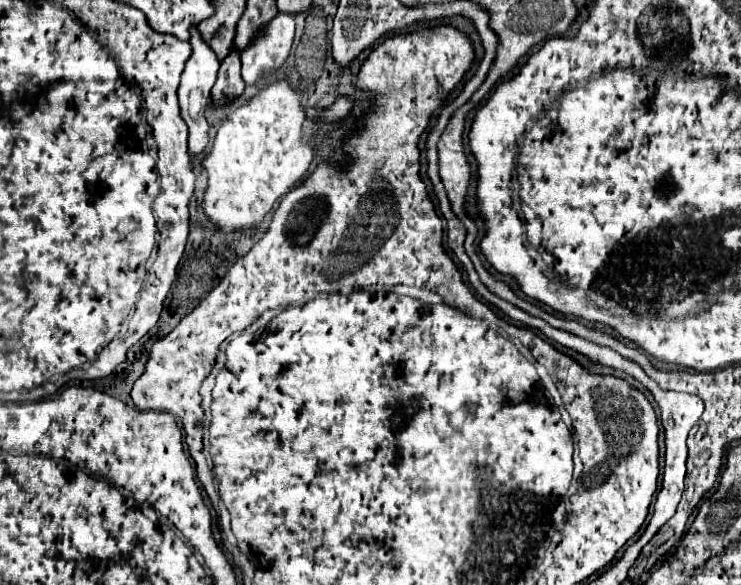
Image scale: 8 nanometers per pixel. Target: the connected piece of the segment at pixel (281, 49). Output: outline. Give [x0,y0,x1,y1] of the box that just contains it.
[241,14,295,86]

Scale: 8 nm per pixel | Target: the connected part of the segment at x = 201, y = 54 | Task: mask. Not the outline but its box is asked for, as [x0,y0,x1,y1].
[179,28,219,94]

